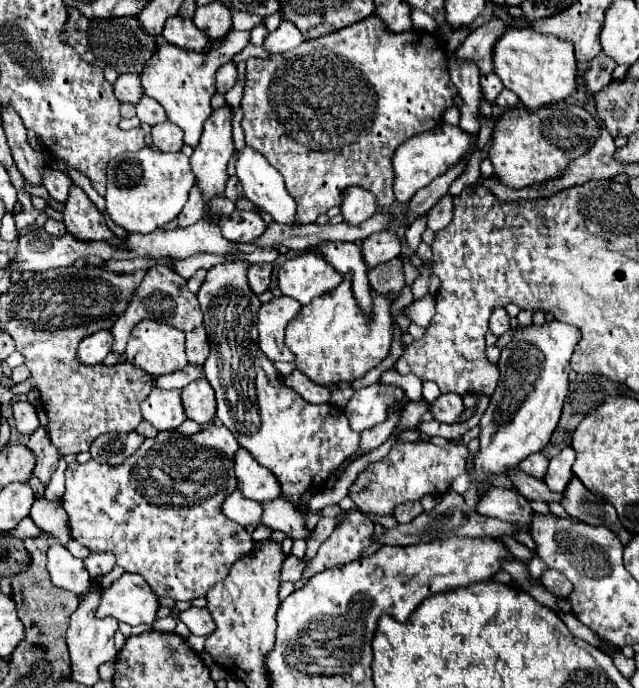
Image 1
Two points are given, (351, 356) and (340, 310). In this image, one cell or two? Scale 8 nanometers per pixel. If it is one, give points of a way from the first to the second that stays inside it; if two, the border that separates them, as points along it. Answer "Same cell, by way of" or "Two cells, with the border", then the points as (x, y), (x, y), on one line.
Same cell, by way of (333, 342)

